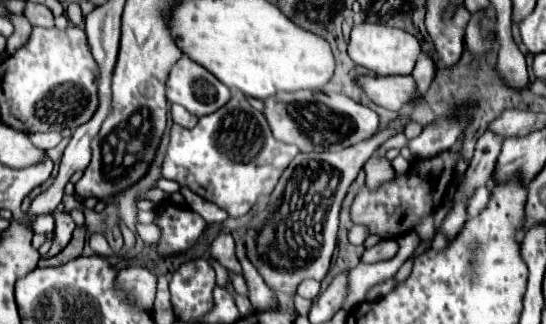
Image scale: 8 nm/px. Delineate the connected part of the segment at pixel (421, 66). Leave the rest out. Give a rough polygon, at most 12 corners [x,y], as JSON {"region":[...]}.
{"region":[[428,56],[416,62],[412,76],[426,90],[434,76],[434,62]]}

